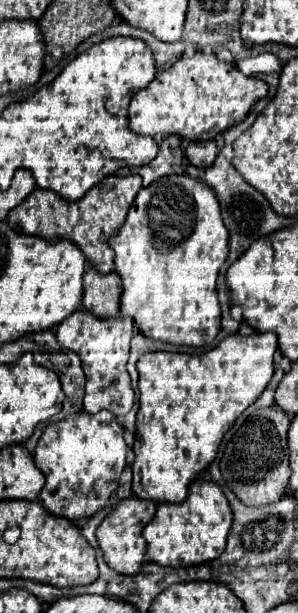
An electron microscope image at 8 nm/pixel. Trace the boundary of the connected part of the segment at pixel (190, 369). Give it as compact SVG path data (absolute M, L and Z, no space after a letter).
M232 334L220 342L218 348L204 354L170 354L170 352L148 352L140 358L140 408L136 418L136 442L132 462L132 494L140 500L152 502L180 502L188 496L188 484L196 480L216 458L218 446L236 422L236 418L254 404L274 374L274 352L278 348L276 334Z

